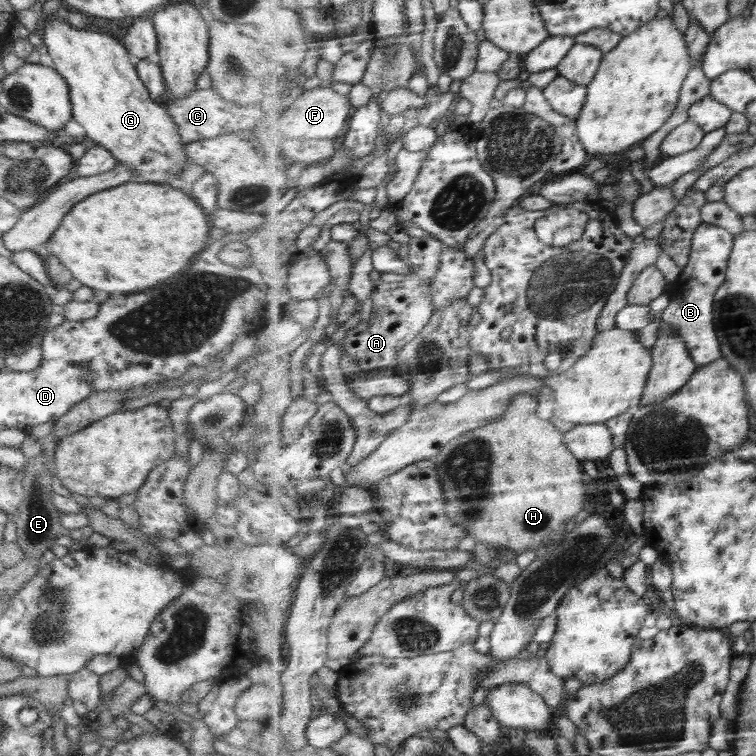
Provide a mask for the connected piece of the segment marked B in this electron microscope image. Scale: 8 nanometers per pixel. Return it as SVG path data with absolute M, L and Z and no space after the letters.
M705 223L696 232L690 263L683 270L678 290L672 293L670 304L662 315L662 324L674 326L700 367L707 367L723 358L723 346L715 323L715 298L720 287L727 283L735 244L736 240L728 230Z

